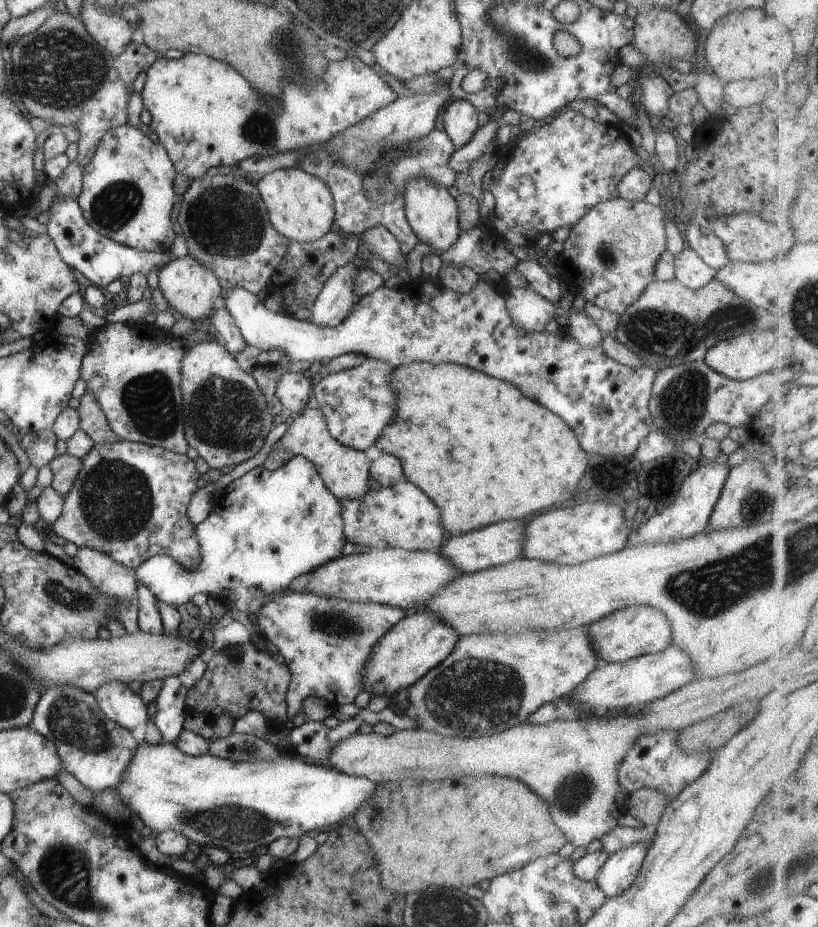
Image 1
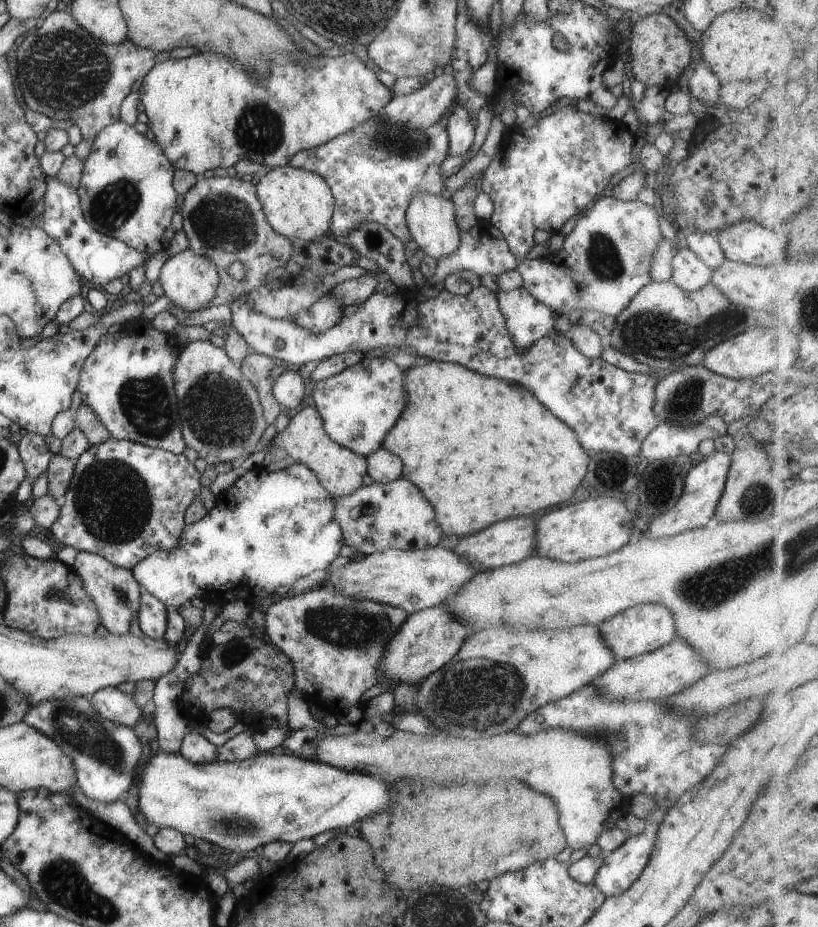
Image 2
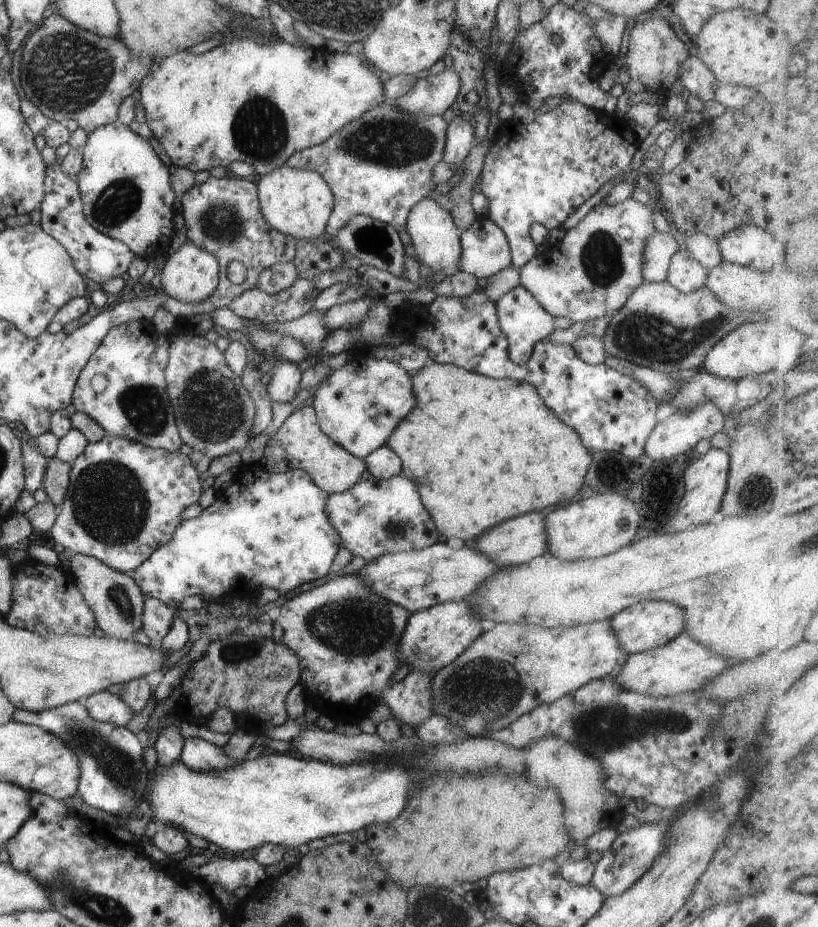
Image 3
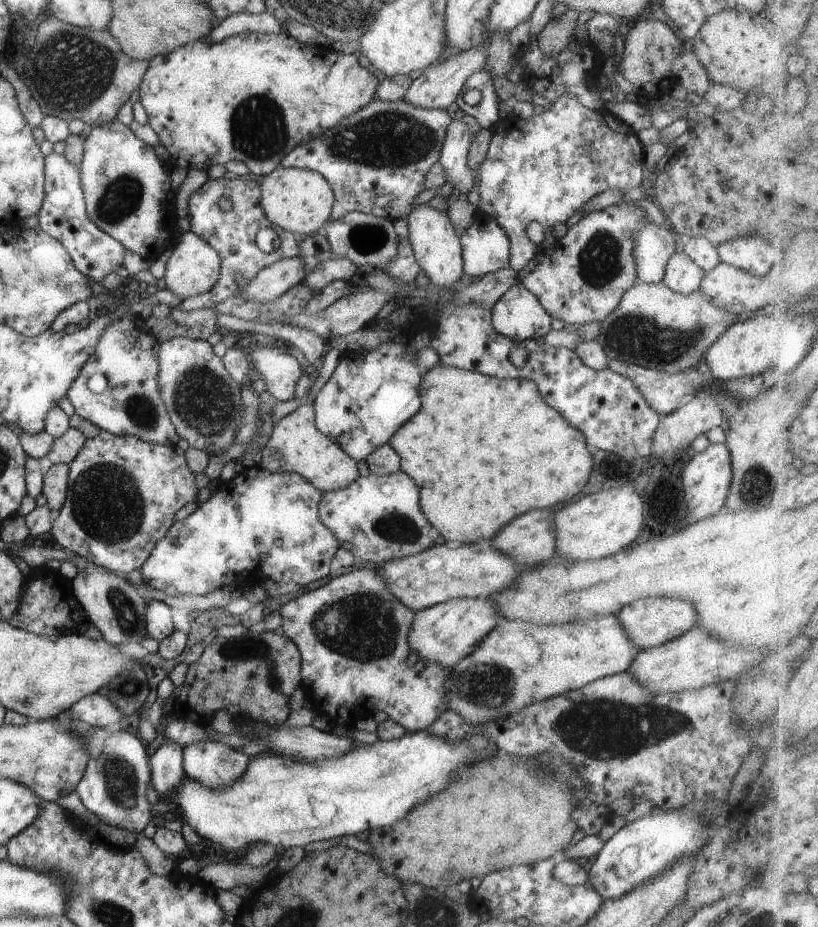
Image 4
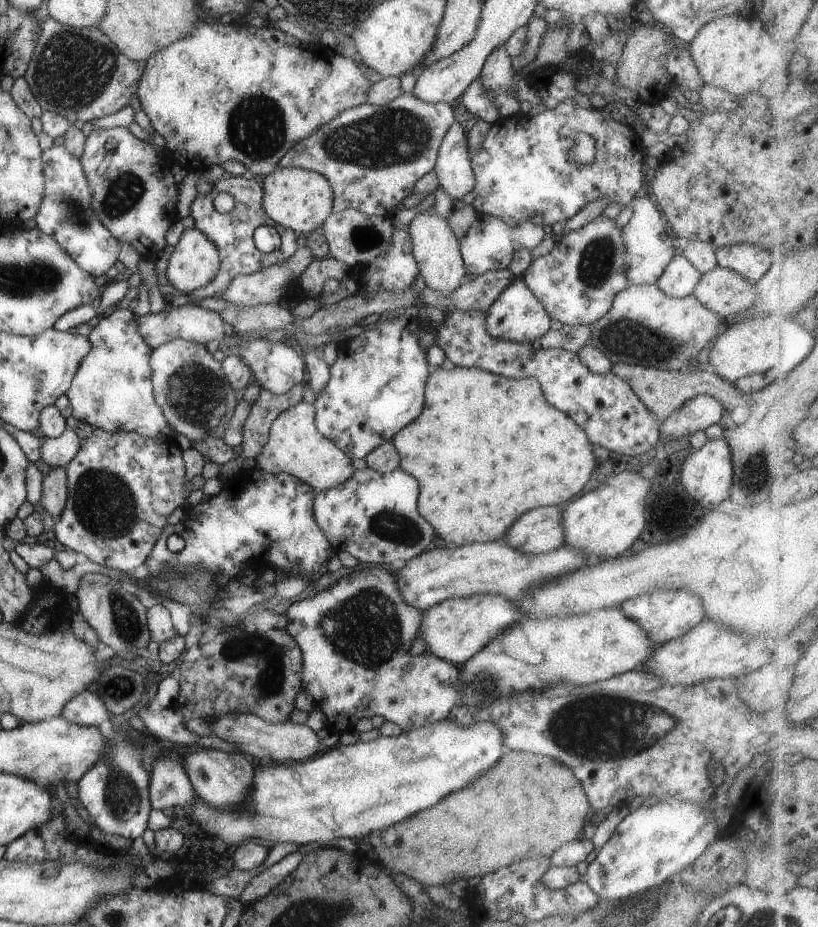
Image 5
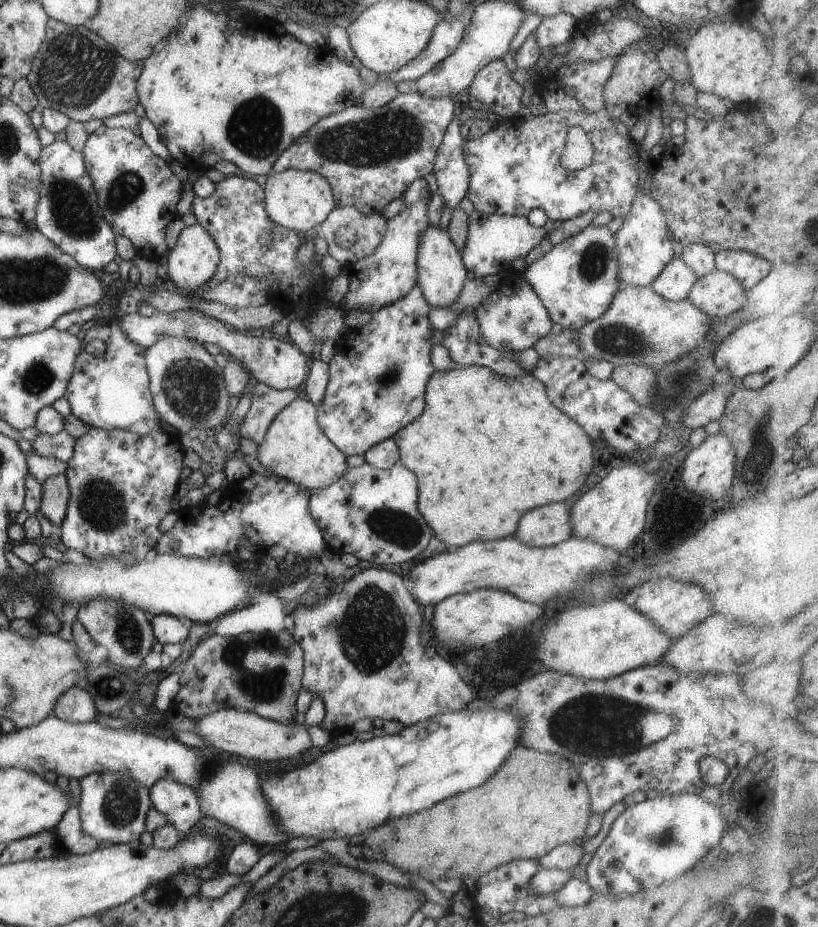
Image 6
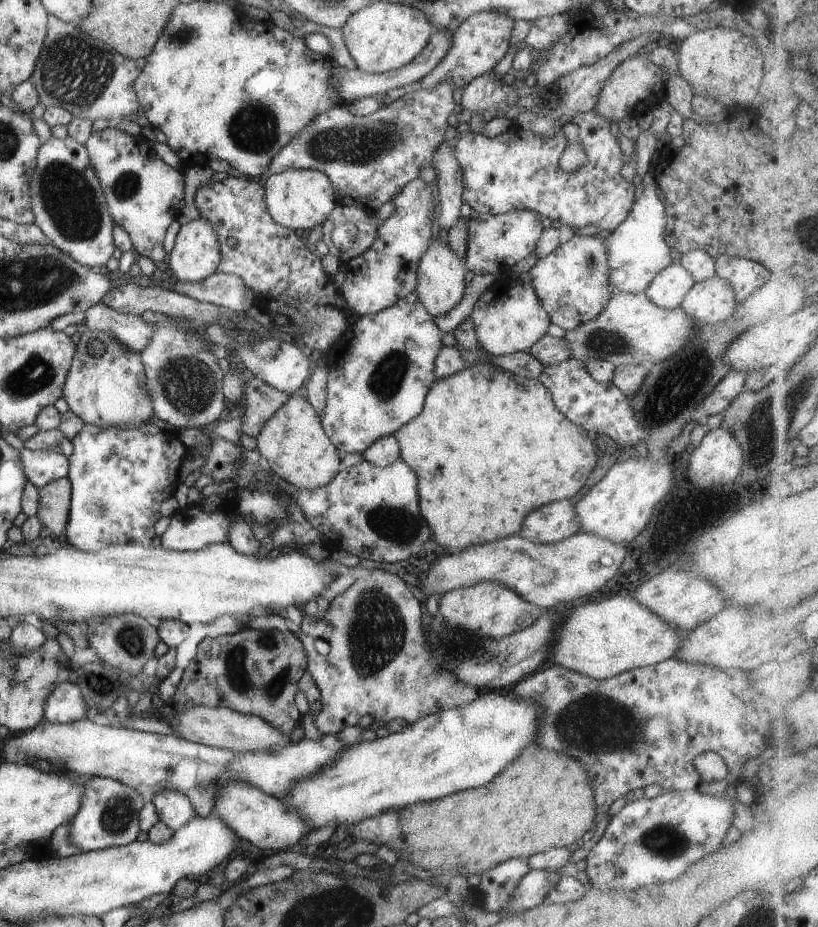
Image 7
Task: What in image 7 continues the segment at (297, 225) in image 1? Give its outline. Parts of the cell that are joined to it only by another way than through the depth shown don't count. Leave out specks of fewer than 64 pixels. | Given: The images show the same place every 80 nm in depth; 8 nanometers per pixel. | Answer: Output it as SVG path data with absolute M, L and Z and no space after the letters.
M287 169L265 176L261 185L264 187L267 212L273 222L294 231L309 230L315 225L321 225L337 204L329 179L319 171Z

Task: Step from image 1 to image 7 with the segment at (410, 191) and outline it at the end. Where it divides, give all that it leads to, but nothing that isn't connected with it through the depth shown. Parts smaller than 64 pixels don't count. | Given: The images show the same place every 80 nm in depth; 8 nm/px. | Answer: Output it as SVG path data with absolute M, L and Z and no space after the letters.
M431 239L421 255L416 270L416 293L418 301L425 307L431 318L445 314L460 300L465 288L465 266L454 252L439 239Z

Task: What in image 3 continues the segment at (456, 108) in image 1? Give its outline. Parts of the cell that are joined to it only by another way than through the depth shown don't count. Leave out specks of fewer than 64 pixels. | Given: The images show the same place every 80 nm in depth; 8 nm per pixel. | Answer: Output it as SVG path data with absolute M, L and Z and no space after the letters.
M455 115L448 122L442 160L456 170L461 167L461 161L463 162L471 150L474 141L473 130L469 122L459 115Z

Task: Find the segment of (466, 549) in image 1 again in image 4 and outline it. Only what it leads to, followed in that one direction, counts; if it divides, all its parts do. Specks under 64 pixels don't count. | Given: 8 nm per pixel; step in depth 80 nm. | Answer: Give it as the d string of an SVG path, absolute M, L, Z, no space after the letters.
M533 509L515 517L504 524L489 538L487 546L502 552L514 563L520 565L535 565L541 561L553 558L554 552L554 524L553 512L547 509Z

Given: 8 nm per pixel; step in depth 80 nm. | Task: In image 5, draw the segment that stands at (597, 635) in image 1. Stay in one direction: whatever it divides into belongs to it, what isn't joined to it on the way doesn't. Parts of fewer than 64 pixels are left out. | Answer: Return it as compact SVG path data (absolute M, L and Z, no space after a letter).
M679 589L656 590L651 594L644 592L640 596L623 601L619 608L626 617L640 624L649 640L656 646L685 634L693 625L705 618L700 599L693 593Z

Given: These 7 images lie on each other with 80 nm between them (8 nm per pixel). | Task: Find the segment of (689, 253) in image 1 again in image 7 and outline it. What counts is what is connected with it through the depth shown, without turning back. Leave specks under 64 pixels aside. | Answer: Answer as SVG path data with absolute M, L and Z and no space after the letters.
M669 263L651 279L644 293L655 306L672 309L680 306L694 281L681 263Z

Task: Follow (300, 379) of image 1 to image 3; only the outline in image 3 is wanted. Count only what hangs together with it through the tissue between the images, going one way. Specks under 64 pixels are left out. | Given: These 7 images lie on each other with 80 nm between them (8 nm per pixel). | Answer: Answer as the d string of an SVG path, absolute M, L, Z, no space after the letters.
M267 359L264 370L271 371L271 379L266 391L271 401L291 402L300 388L300 373L295 363L281 359Z

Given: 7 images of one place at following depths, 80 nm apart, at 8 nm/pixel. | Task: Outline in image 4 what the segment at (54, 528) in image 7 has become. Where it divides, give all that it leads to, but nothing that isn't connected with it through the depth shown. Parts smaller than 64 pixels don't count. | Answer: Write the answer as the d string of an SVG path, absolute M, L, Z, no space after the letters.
M65 462L45 465L43 473L41 493L45 497L45 504L55 514L64 503L68 465Z

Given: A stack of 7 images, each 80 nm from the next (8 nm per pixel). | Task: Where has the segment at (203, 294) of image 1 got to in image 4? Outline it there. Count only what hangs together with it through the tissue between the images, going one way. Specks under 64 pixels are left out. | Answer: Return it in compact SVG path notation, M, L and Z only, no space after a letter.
M190 230L177 234L170 247L171 255L162 276L165 288L181 300L207 292L218 279L220 260L217 252Z

